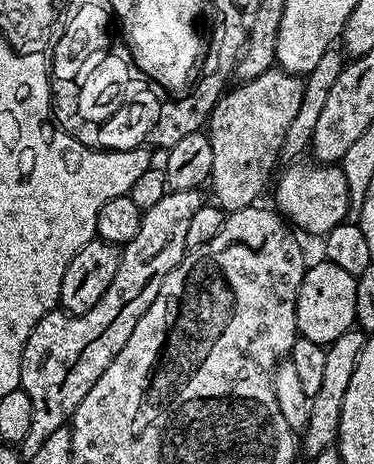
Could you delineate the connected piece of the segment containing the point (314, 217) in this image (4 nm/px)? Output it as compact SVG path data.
M305 160L294 161L286 165L289 167L285 171L280 171L281 179L279 174L276 179L277 191L273 194L277 201L275 206L281 217L292 223L298 231L306 230L309 234L324 236L331 232L331 228L346 221L349 208L347 179L343 176L340 165L301 161Z

